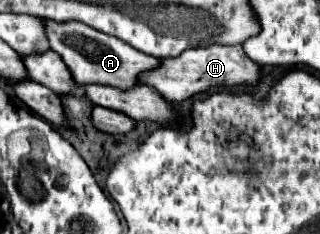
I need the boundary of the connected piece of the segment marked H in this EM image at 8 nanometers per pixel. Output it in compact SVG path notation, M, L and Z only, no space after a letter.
M210 45L204 49L186 49L178 57L166 57L162 59L160 67L142 73L140 81L144 85L150 85L160 91L162 97L166 97L172 103L182 103L198 93L206 93L210 89L232 89L240 85L258 85L262 77L260 65L256 65L240 45L236 47L222 47L222 45Z

